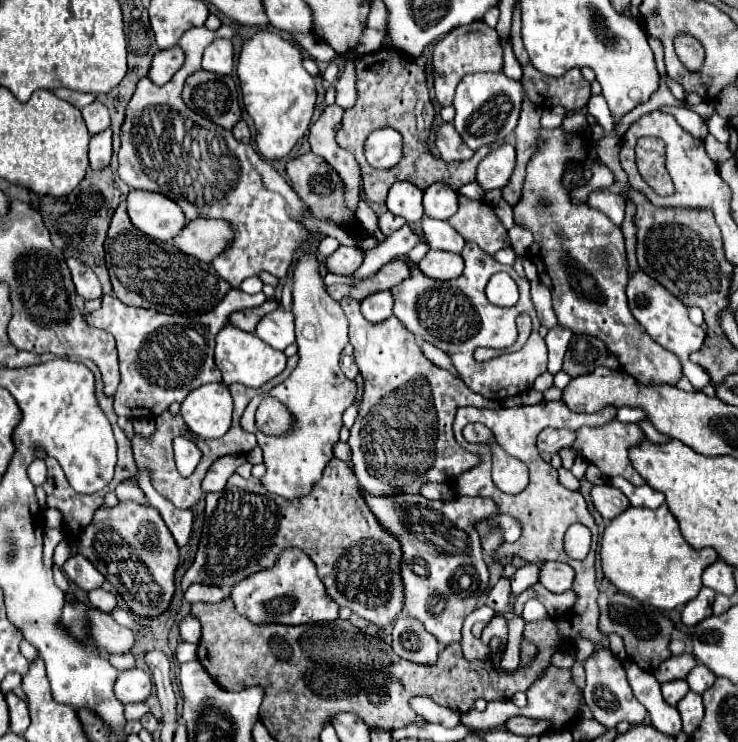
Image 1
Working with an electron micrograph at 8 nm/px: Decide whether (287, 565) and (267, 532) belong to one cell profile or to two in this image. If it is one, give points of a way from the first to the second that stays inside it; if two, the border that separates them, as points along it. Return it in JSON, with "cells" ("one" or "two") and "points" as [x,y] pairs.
{"cells":"two","points":[[236,585],[238,582],[259,571],[274,567],[285,549],[297,548],[304,551],[316,565],[319,577],[323,581],[323,585],[331,599]]}

